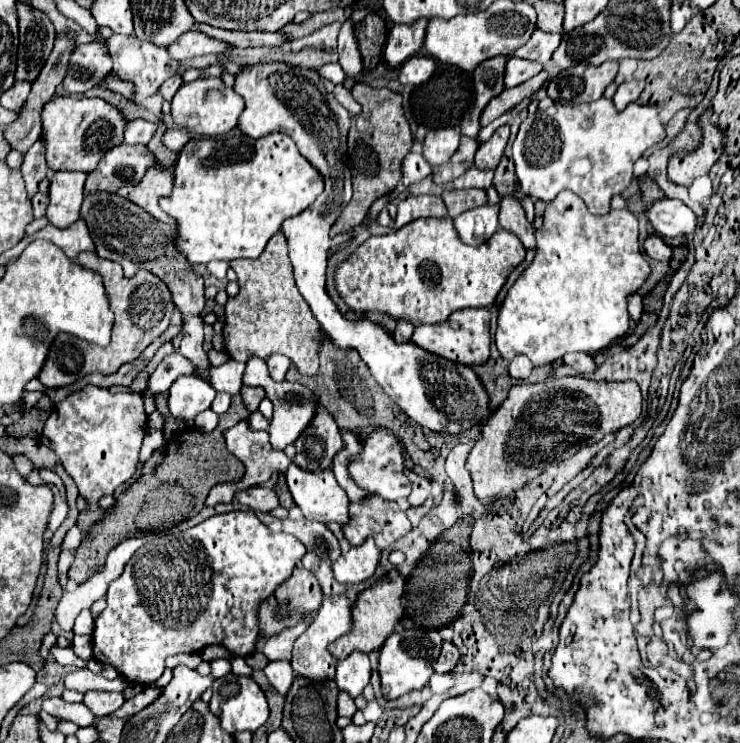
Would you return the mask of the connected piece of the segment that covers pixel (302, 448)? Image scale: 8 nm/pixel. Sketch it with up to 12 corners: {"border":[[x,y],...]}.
{"border":[[319,407],[295,441],[293,463],[331,469],[345,443],[335,419]]}

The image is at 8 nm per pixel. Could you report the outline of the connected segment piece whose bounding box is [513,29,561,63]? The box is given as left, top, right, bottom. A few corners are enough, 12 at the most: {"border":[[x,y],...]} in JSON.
{"border":[[535,29],[513,55],[547,63],[561,41],[559,33]]}

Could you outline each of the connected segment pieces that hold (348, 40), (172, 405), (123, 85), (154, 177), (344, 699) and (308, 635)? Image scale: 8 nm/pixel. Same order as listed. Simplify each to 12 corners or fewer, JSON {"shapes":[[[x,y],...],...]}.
{"shapes":[[[353,23],[341,27],[337,53],[347,77],[363,71]],[[195,375],[169,389],[169,413],[195,427],[217,391]],[[113,71],[104,79],[108,89],[129,99],[132,83],[121,81]],[[157,165],[141,183],[119,189],[117,195],[147,209],[159,221],[171,219],[159,199],[171,195],[173,175]],[[339,693],[337,713],[341,717],[353,717],[357,707],[345,695]],[[355,595],[323,601],[295,639],[297,675],[335,677],[327,645],[353,627]]]}

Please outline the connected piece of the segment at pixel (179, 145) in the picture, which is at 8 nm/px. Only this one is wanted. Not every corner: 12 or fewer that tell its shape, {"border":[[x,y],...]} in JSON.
{"border":[[167,129],[163,143],[171,151],[181,151],[191,135],[183,129]]}

